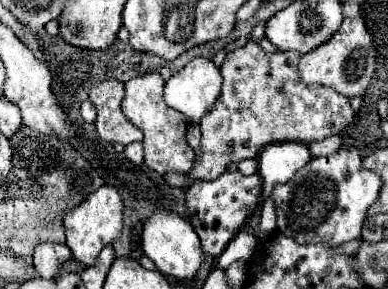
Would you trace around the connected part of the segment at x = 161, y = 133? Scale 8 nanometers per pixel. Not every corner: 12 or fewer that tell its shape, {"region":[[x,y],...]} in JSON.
{"region":[[157,72],[125,82],[123,114],[145,134],[145,164],[185,174],[187,120]]}

